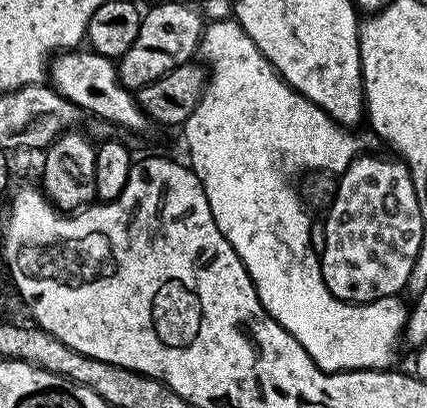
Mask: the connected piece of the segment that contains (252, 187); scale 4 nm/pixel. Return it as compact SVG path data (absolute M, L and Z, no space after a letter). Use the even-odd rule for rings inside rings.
M233 17L216 19L203 26L200 59L208 68L206 86L202 89L202 100L196 105L196 109L188 117L188 121L182 124L180 134L186 138L186 147L190 150L188 163L202 183L204 193L208 197L208 209L212 209L216 229L220 229L220 233L224 233L224 237L245 265L248 277L252 277L252 285L260 297L262 307L306 350L308 357L312 357L314 364L322 371L380 371L389 368L393 364L390 362L394 359L394 350L398 347L398 339L400 343L400 336L406 329L407 304L405 302L402 304L398 295L389 295L371 303L346 303L343 299L335 297L326 288L319 252L316 250L315 244L314 247L310 244L309 213L311 214L311 212L304 206L303 196L296 190L295 184L294 187L290 184L290 171L302 171L301 173L341 173L347 171L350 164L360 154L358 139L354 136L355 132L351 128L343 127L342 124L337 123L335 119L330 118L328 113L324 113L324 109L320 109L315 103L308 101L302 94L294 90L293 87L289 87L279 75L278 70L266 60L264 53L260 53L260 49L256 49L256 41L252 41L252 37L248 37L248 33L244 33L244 29Z

